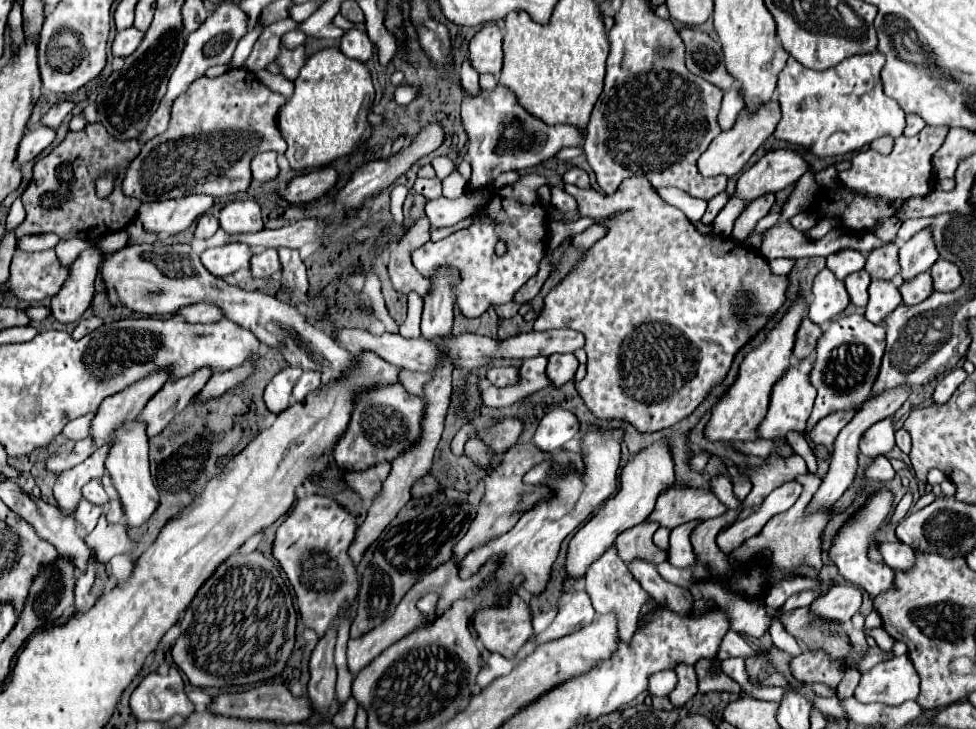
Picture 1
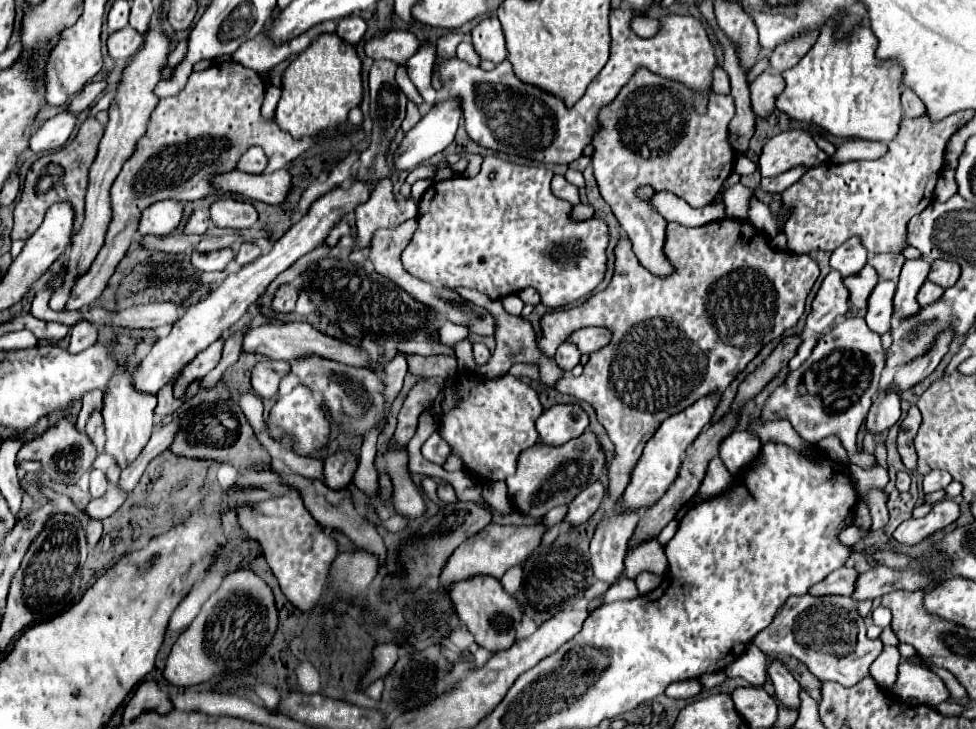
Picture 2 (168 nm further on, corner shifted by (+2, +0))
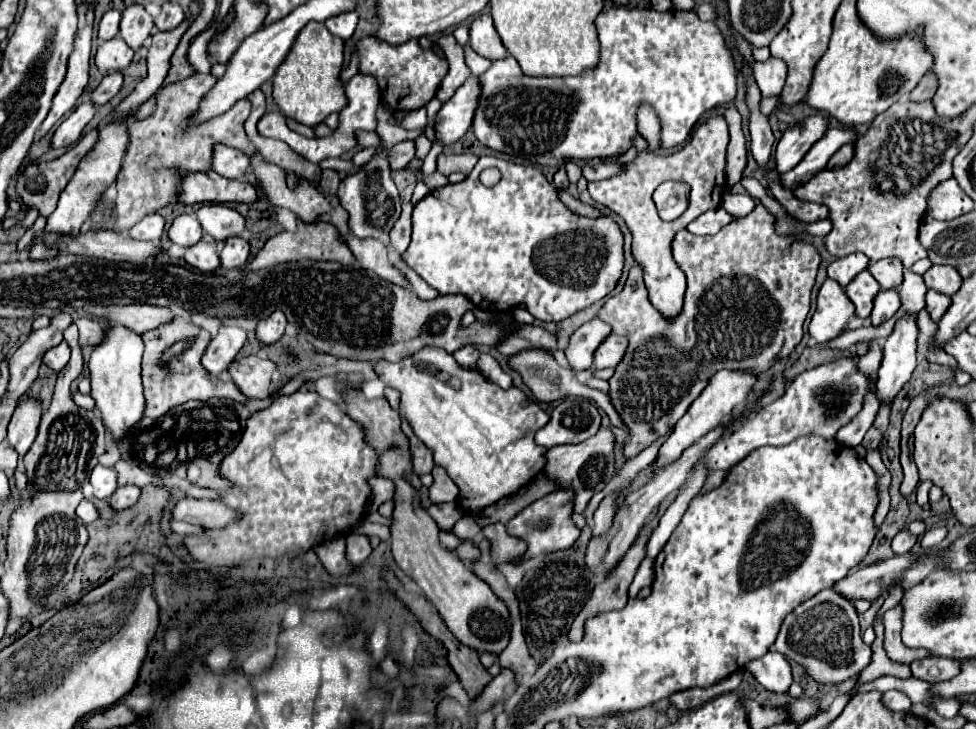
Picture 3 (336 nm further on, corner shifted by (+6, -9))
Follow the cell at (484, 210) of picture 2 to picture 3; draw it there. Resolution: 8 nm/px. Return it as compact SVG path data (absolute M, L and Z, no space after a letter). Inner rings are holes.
M481 156L479 162L475 164L473 172L459 184L447 184L441 186L433 192L429 192L421 202L415 204L413 208L413 236L411 236L411 244L409 248L403 252L403 262L415 270L429 286L433 286L435 290L439 290L441 294L463 294L467 296L477 308L481 310L489 310L489 312L505 312L515 308L517 304L525 302L527 310L541 322L561 322L569 316L573 316L575 312L591 306L593 302L599 302L601 298L605 298L617 284L621 270L623 270L623 234L619 232L617 224L611 218L583 218L573 214L561 200L559 200L559 192L555 190L555 186L551 186L547 182L547 178L543 176L543 172L534 164L527 162L519 164L514 162L507 162L501 158L493 158L493 156ZM487 166L495 166L501 170L501 180L493 186L493 188L485 188L479 182L479 172Z

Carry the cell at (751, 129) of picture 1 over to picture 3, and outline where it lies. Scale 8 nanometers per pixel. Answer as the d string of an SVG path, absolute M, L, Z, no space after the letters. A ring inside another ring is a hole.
M769 58L767 62L755 62L753 70L755 70L755 80L761 88L761 94L765 98L781 94L785 86L785 72L787 72L787 66L783 60Z

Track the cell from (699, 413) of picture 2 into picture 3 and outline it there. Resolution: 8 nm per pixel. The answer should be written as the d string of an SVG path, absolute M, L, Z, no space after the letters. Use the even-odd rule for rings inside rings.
M721 370L719 374L715 374L711 378L711 382L707 384L707 390L703 390L703 394L699 394L699 398L685 412L685 416L675 424L669 438L661 444L659 456L651 464L651 474L657 474L663 466L675 462L683 454L683 450L687 450L691 444L695 444L695 440L699 440L701 436L705 436L713 428L717 428L721 422L725 422L725 418L729 418L735 408L743 406L743 402L747 400L747 394L753 388L755 380L757 378L753 374L739 374L739 372L729 372L729 370Z

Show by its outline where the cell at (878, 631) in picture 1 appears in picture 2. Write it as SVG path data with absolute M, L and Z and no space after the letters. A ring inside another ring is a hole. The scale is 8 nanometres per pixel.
M885 647L883 653L875 659L875 663L871 665L871 677L879 683L879 685L893 685L895 683L895 673L901 661L901 653L897 647Z

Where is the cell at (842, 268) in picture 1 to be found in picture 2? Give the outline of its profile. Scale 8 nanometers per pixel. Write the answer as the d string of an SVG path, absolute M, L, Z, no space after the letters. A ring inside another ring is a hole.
M859 237L847 239L831 253L831 267L839 271L843 277L859 273L867 263L867 249L859 241Z

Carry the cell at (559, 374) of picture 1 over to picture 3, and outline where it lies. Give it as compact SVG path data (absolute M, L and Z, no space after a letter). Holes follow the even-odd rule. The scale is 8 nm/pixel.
M593 318L589 322L585 322L569 338L567 348L563 350L565 360L571 366L571 370L575 370L575 372L591 370L593 368L593 352L595 352L595 346L599 346L599 342L603 342L603 338L609 332L611 332L611 328L605 326L605 322L601 322L599 318Z

